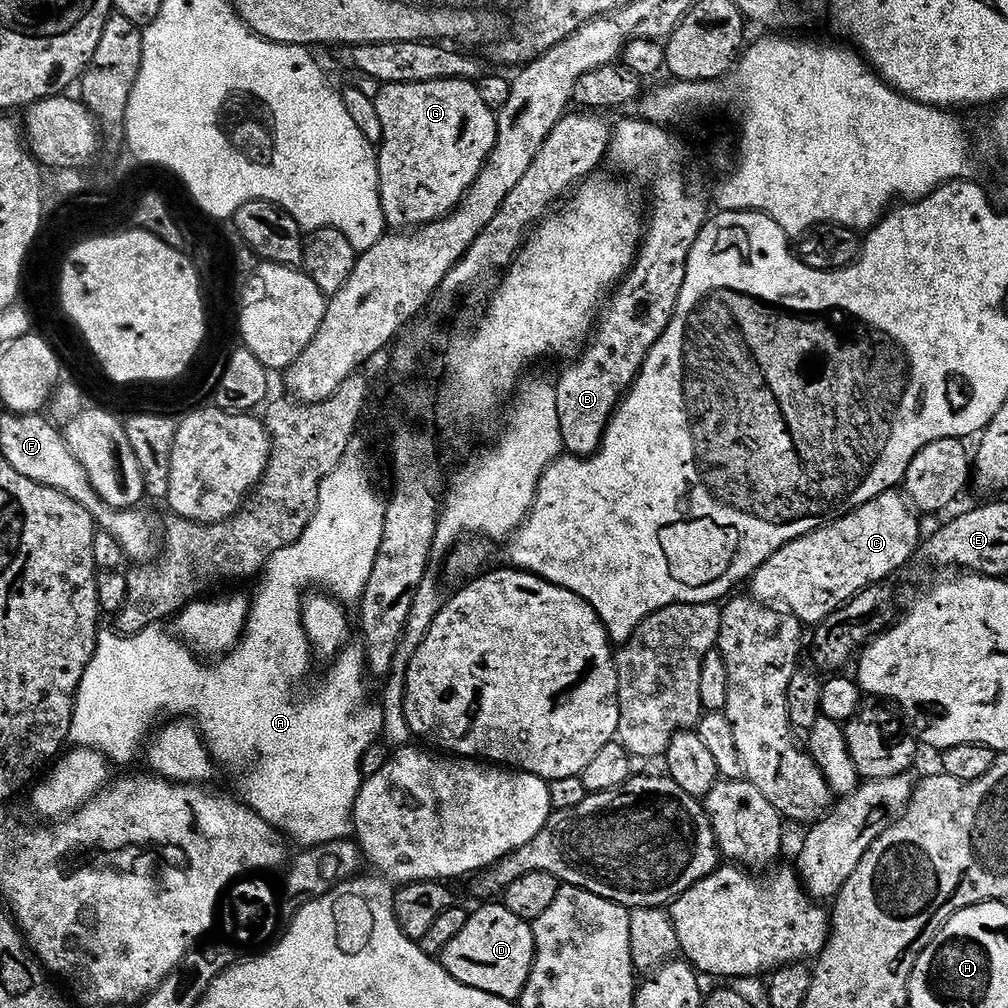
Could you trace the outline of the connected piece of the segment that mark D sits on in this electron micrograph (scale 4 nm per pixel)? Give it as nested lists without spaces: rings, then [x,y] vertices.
[[[488,902],[480,906],[480,909],[461,926],[456,941],[445,946],[444,956],[442,955],[444,968],[456,981],[474,990],[482,990],[486,994],[494,994],[498,998],[513,1002],[519,1001],[524,987],[528,985],[535,960],[536,939],[532,933],[532,924],[527,919],[516,917],[500,902]]]

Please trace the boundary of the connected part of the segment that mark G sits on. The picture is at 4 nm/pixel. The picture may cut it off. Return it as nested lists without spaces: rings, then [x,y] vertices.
[[[429,78],[426,80],[409,80],[407,82],[388,82],[381,87],[379,94],[374,97],[376,104],[376,116],[380,119],[380,148],[378,144],[378,175],[380,177],[381,206],[384,208],[387,223],[392,226],[419,226],[430,224],[434,220],[440,220],[449,212],[455,210],[466,193],[472,188],[472,184],[479,178],[481,170],[488,163],[488,157],[492,154],[492,147],[496,144],[496,117],[495,111],[488,109],[484,100],[471,100],[464,96],[474,88],[473,81],[451,78]]]

